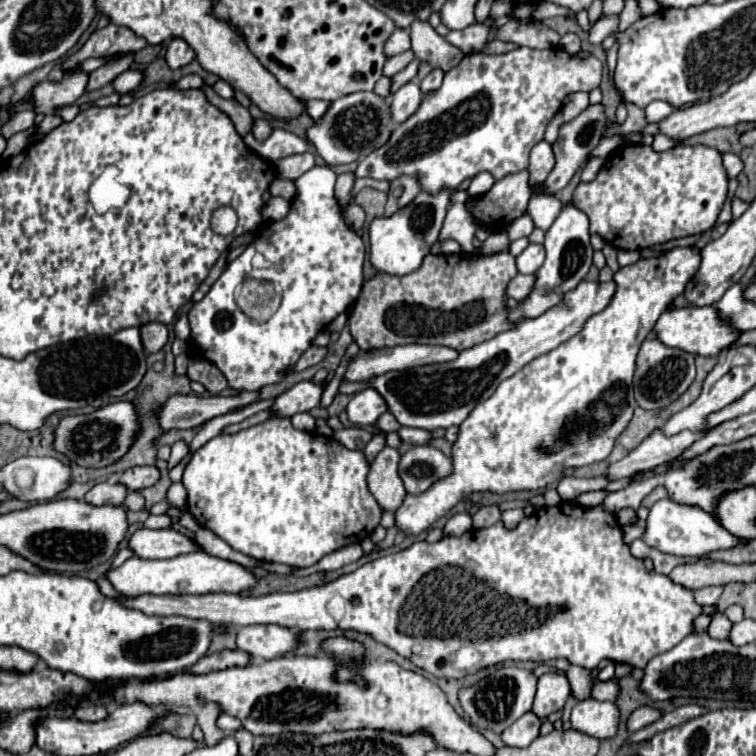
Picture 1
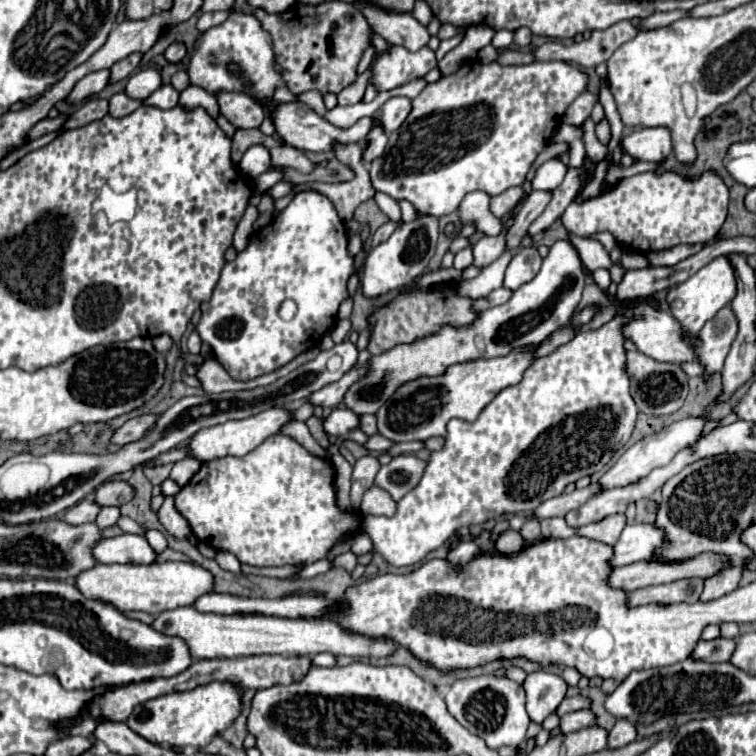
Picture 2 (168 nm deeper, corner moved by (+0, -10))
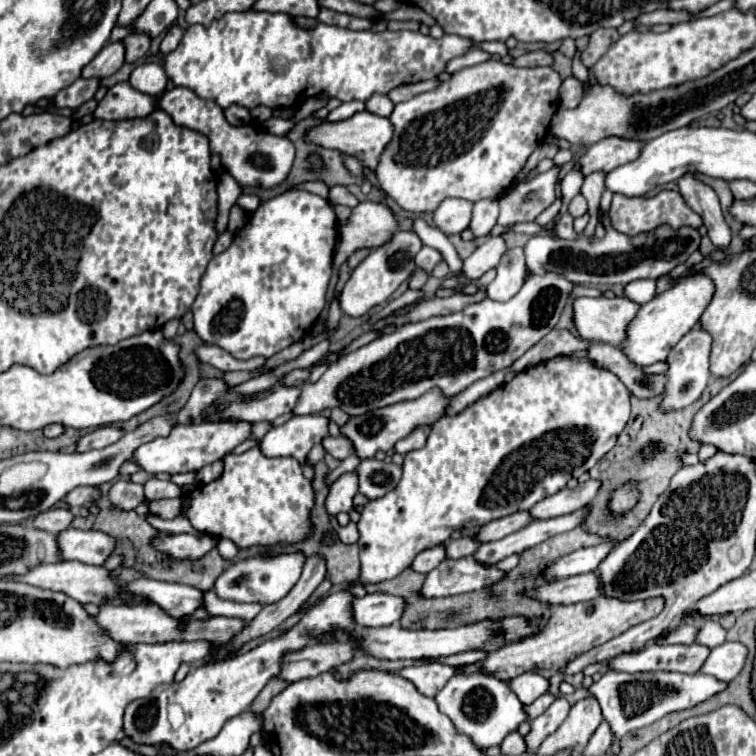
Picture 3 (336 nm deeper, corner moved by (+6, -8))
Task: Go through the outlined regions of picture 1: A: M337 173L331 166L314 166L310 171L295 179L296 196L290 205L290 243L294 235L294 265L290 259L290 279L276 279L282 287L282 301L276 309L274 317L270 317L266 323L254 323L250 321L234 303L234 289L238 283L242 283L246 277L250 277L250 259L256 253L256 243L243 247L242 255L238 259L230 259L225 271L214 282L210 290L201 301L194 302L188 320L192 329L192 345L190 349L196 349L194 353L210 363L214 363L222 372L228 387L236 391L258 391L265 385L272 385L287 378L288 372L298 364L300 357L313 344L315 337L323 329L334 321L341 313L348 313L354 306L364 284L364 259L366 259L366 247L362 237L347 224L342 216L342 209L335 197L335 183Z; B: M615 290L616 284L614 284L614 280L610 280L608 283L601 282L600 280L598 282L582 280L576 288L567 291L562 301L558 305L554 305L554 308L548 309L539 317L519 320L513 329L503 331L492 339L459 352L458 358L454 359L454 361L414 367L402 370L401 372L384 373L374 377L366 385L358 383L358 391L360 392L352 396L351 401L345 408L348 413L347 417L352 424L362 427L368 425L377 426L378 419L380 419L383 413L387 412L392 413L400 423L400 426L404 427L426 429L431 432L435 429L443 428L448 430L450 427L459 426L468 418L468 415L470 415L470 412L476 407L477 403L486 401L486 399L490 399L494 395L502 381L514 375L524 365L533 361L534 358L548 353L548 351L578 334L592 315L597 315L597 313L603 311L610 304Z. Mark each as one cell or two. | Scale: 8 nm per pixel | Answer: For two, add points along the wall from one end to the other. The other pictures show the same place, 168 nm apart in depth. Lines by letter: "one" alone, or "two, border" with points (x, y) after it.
A: one
B: two, border (360, 391), (366, 386), (373, 386), (381, 394), (389, 411)

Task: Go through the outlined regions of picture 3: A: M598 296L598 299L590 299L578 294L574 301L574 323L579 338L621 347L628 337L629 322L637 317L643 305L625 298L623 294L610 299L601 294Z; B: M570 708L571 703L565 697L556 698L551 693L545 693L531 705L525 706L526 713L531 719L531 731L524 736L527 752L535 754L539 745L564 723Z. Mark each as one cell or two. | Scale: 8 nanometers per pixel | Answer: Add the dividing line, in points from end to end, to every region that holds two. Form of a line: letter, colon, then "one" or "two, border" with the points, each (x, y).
A: one
B: two, border (557, 698), (544, 710), (531, 720)

